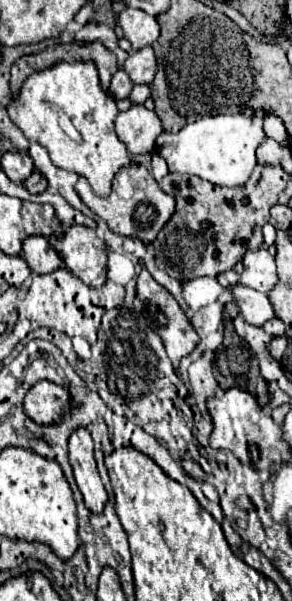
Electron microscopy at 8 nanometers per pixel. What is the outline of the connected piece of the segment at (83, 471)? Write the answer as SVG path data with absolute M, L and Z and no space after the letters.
M77 428L69 438L69 460L73 466L73 474L77 486L83 494L85 506L93 514L103 514L107 504L107 492L97 472L95 456L93 456L93 440L85 428Z

